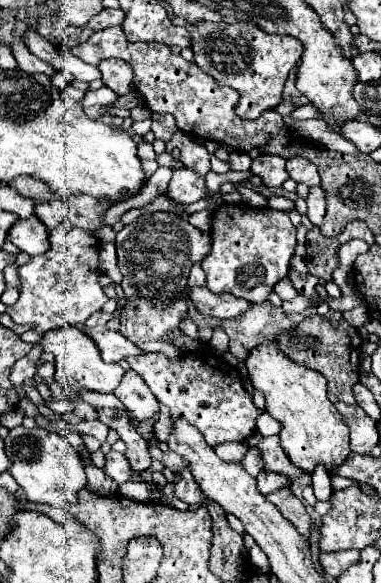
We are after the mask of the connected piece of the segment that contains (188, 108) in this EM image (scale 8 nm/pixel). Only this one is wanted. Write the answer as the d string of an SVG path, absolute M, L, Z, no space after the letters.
M107 27L103 31L93 33L87 43L69 49L71 55L77 55L89 65L97 65L101 59L119 57L133 67L133 83L145 95L147 107L153 113L171 113L177 121L177 127L183 133L191 133L203 137L207 141L215 141L227 145L233 151L247 153L251 149L259 149L269 143L269 139L277 133L285 133L287 125L283 117L275 111L265 111L263 117L255 121L245 121L237 117L235 105L239 101L239 93L235 89L217 85L213 77L209 77L195 63L189 63L181 57L175 59L171 49L161 43L129 43L121 27Z

